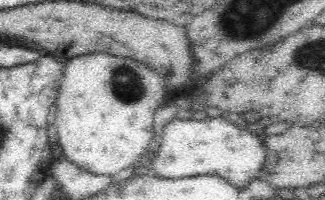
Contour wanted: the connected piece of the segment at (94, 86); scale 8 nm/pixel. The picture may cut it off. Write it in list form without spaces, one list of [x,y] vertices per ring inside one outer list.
[[[91,53],[73,56],[63,62],[64,72],[56,98],[57,108],[53,111],[51,121],[58,132],[58,143],[64,158],[91,174],[107,176],[135,165],[146,155],[147,147],[153,141],[155,110],[172,99],[176,93],[165,85],[163,77],[155,73],[153,68],[147,68],[143,62],[132,58]]]

